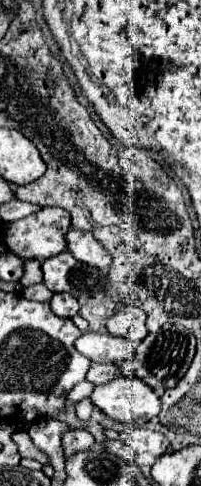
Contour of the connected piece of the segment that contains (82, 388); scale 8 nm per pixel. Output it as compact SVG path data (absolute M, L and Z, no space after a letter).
M85 380L85 382L79 382L79 384L75 384L75 386L69 390L69 394L67 394L67 402L69 402L69 404L77 404L79 400L89 398L91 392L93 392L93 384L89 386L87 380Z

